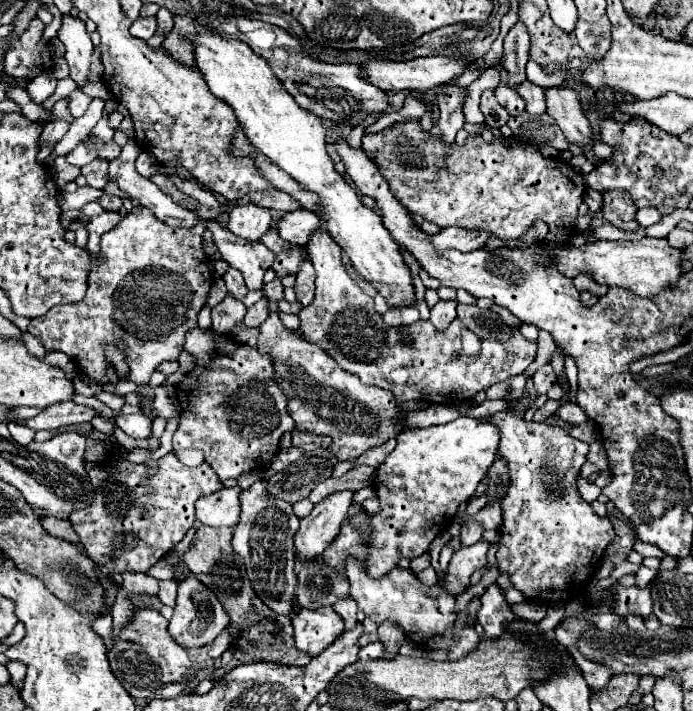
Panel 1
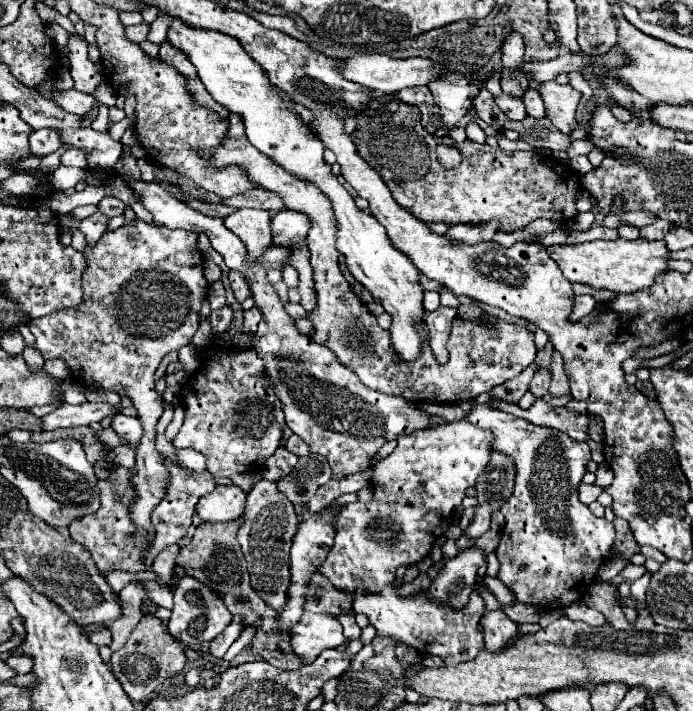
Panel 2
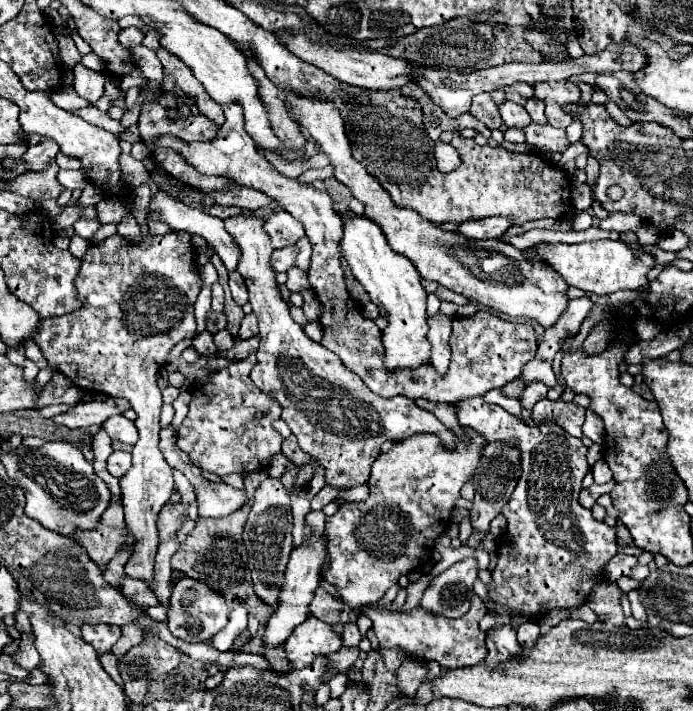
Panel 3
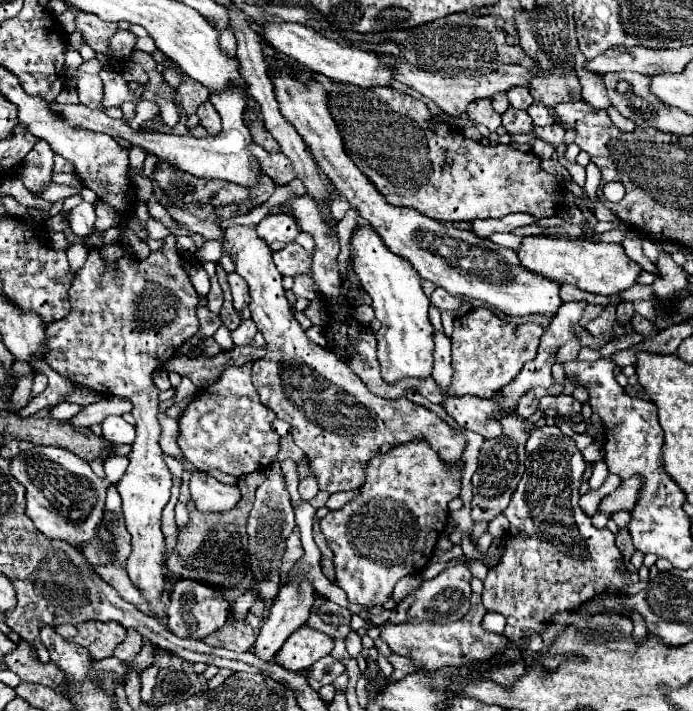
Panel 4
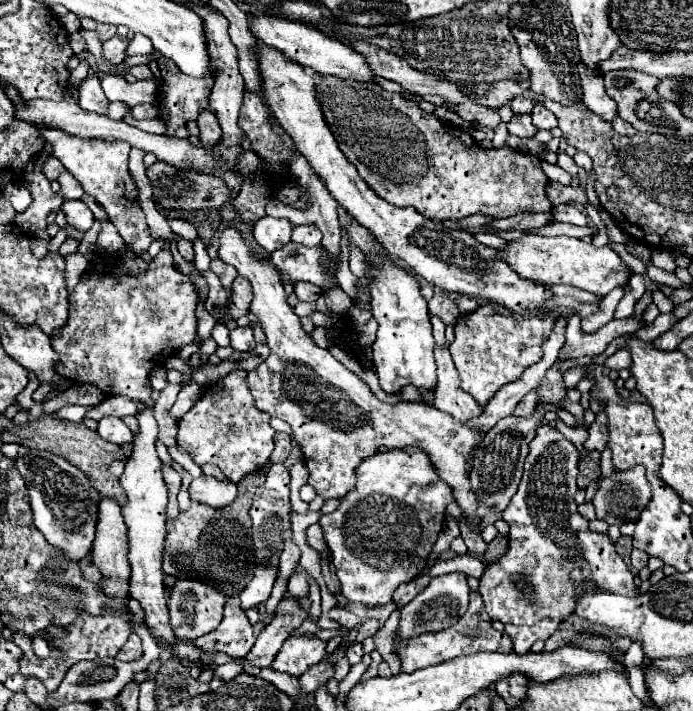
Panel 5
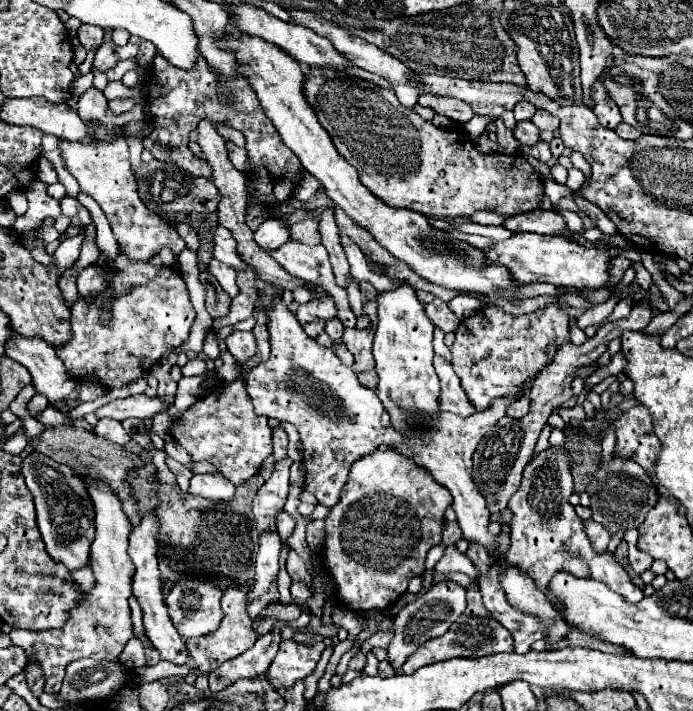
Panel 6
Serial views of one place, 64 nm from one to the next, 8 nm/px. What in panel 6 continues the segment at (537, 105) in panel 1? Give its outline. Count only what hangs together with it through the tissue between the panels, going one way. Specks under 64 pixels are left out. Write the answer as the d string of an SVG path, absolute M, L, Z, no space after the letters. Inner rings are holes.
M538 110L538 112L534 114L532 122L538 126L538 130L552 130L552 132L554 132L554 130L560 126L558 118L552 116L552 114L548 114L548 112L544 112L544 110Z

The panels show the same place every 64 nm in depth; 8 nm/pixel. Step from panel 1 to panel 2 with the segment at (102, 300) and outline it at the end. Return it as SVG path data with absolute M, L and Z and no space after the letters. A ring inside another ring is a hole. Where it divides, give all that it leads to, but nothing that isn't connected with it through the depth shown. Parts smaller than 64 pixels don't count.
M134 220L132 224L126 224L110 234L104 234L94 246L88 246L84 250L84 256L86 256L86 272L82 276L82 304L78 308L70 308L70 310L60 310L60 312L52 312L48 316L42 316L42 318L36 318L30 322L30 332L36 336L36 346L38 350L42 352L44 360L54 360L54 358L60 358L70 370L72 370L72 376L78 384L86 386L86 388L98 388L98 390L112 390L120 396L128 396L134 404L134 408L138 410L138 420L144 428L144 436L140 440L140 444L136 446L136 466L134 466L134 474L132 474L132 486L136 488L136 500L130 504L130 516L132 516L132 522L136 526L140 526L142 530L146 530L148 534L148 542L152 542L154 538L154 528L152 528L152 520L150 520L150 514L152 514L152 508L156 508L156 504L164 498L164 492L168 488L168 468L164 468L164 456L158 454L156 450L156 424L158 424L158 418L162 416L164 412L164 402L160 398L160 394L156 392L154 388L154 372L156 368L160 366L162 358L170 352L170 350L178 350L186 344L192 342L192 336L194 332L198 330L198 324L200 324L200 318L198 318L198 310L200 310L200 304L202 304L202 296L206 292L206 280L204 280L204 274L202 274L202 264L204 264L204 258L196 246L196 240L198 240L198 234L196 232L188 232L188 230L168 230L168 228L162 228L162 226L148 226L146 222L142 220Z

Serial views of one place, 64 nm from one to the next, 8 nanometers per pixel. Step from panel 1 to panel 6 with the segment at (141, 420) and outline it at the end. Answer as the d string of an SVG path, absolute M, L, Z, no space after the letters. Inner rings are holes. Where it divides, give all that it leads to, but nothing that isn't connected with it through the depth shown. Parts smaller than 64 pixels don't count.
M100 418L98 424L94 426L94 434L102 436L106 440L112 440L114 444L126 444L130 440L130 436L122 428L122 424L118 420L110 420L110 418Z

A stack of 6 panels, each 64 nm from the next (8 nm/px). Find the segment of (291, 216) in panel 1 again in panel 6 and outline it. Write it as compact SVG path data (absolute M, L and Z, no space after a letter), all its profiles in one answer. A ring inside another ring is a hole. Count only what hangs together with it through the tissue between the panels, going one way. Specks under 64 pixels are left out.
M268 218L266 222L262 222L262 226L254 232L254 240L256 244L266 250L266 252L272 252L276 250L278 246L282 246L284 242L290 240L290 232L288 228L276 220L276 218Z

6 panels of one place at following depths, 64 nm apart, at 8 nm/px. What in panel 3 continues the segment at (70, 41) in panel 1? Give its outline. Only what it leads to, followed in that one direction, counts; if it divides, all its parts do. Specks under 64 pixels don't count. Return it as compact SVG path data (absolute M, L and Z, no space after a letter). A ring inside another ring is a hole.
M82 64L74 66L72 72L74 72L74 90L90 104L96 104L104 92L104 76L84 68Z

